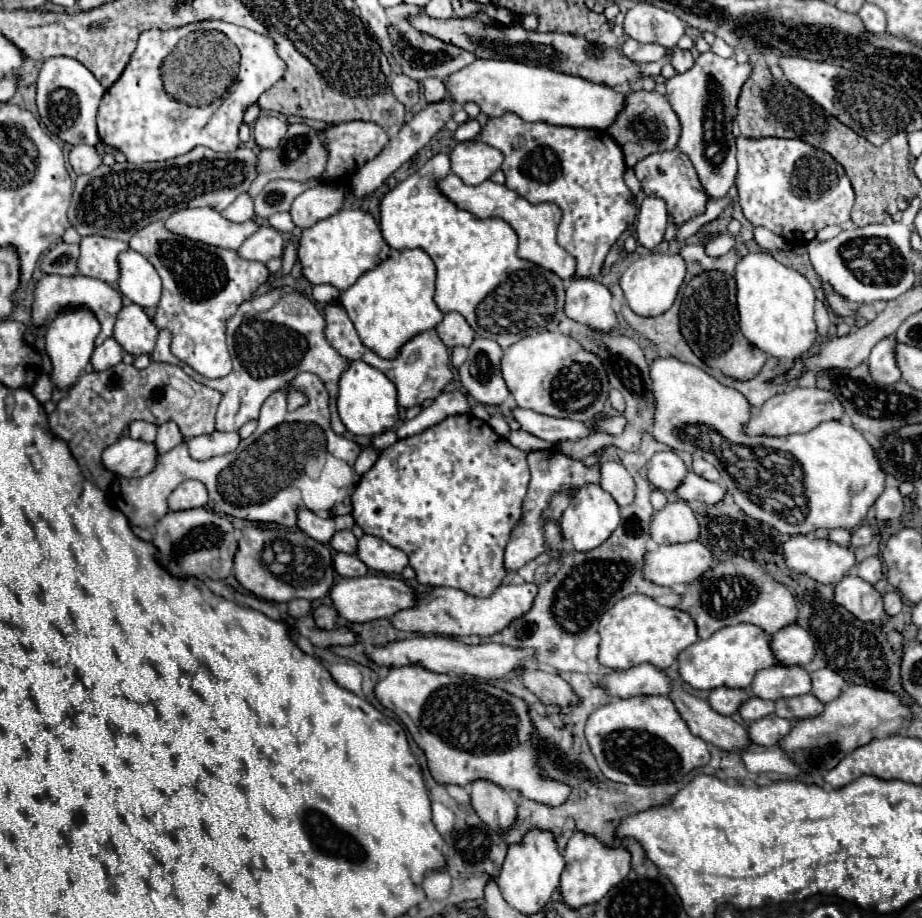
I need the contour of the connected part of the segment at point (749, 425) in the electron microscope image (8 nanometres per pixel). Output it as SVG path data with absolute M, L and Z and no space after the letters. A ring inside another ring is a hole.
M794 388L772 396L760 410L756 410L744 424L748 436L788 436L798 432L808 432L826 420L838 420L842 416L842 404L838 398L820 388Z

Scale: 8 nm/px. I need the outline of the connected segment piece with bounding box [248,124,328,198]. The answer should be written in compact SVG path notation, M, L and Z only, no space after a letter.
M290 124L288 126L288 134L280 140L278 148L274 150L262 150L258 156L258 178L254 180L254 184L250 186L248 194L254 198L258 196L258 192L276 178L290 178L290 180L298 180L298 182L306 182L310 178L320 178L322 172L326 170L326 162L328 162L328 152L326 152L326 144L320 138L318 128L312 128L308 124Z

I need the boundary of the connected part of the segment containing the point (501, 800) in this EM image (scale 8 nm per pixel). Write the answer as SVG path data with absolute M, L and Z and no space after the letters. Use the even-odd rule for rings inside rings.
M476 780L470 788L472 806L488 828L494 828L496 832L506 832L506 828L514 826L514 820L518 820L516 804L504 788L488 780Z

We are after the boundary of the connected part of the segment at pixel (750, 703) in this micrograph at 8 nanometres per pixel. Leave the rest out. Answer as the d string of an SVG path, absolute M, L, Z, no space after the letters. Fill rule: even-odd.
M750 696L746 702L740 704L738 712L740 712L740 716L742 716L746 722L760 720L760 718L764 718L764 716L768 716L768 714L774 712L774 702L766 702L766 700L762 700L762 698Z

